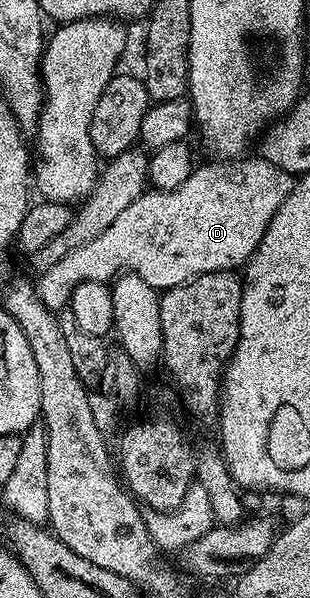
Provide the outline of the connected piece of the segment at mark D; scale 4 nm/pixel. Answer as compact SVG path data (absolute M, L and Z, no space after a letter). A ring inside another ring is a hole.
M240 157L235 161L212 161L205 167L197 166L186 177L184 184L173 191L145 190L98 237L86 241L78 249L74 249L58 265L50 265L50 269L39 272L38 298L53 313L67 308L72 302L74 289L82 285L82 281L98 281L108 283L121 273L131 273L142 277L151 287L167 289L188 283L207 271L236 271L243 268L258 249L274 213L286 201L293 189L294 177L289 171L259 157Z

